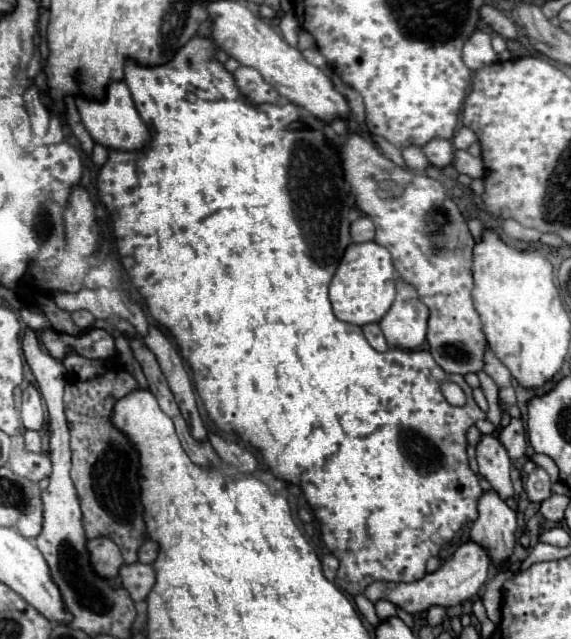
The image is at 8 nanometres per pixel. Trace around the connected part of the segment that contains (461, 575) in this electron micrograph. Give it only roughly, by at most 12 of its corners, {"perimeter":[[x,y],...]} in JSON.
{"perimeter":[[467,541],[413,583],[377,581],[377,599],[421,613],[471,599],[487,581],[489,553]]}

